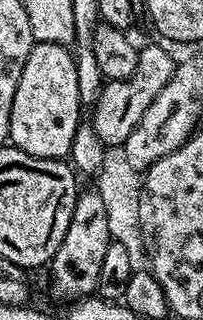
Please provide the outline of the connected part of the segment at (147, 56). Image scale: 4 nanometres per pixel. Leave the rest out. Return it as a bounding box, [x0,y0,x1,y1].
[89,44,177,146]

